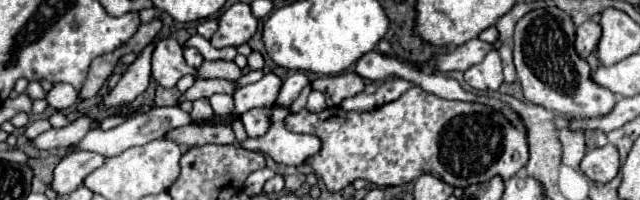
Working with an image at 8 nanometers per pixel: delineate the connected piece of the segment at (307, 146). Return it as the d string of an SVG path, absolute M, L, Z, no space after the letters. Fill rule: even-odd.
M275 104L272 108L269 132L261 138L247 138L245 142L241 142L241 146L247 150L263 152L279 164L287 166L307 164L307 160L321 150L321 140L313 134L289 132L283 124L283 118L286 118L288 113L289 108Z

